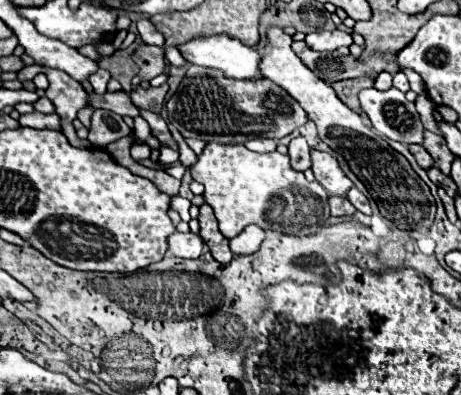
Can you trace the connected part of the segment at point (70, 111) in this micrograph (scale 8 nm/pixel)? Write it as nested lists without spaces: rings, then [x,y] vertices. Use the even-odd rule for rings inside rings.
[[[37,64],[24,66],[18,72],[18,80],[29,80],[29,76],[36,76],[38,72],[46,72],[48,76],[48,90],[46,96],[54,102],[56,114],[62,118],[62,134],[70,140],[70,144],[77,148],[89,148],[91,144],[88,140],[78,138],[72,120],[77,117],[80,109],[86,106],[88,92],[82,88],[80,82],[72,80],[66,72],[60,72],[58,69],[51,69]]]

